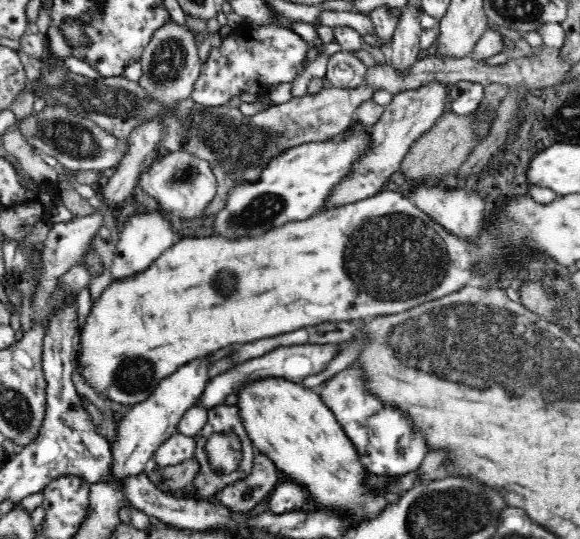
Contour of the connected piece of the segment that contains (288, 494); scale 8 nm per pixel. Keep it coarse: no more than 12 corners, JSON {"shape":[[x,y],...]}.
{"shape":[[284,479],[268,505],[275,514],[290,513],[308,501],[306,488]]}

